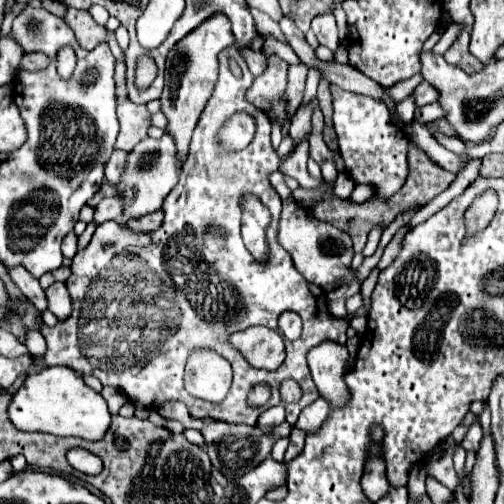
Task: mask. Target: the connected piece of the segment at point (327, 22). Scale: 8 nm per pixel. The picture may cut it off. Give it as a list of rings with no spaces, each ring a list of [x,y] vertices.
[[[322,13],[322,17],[312,19],[312,31],[316,33],[320,45],[326,45],[332,51],[338,47],[338,27],[332,13]]]

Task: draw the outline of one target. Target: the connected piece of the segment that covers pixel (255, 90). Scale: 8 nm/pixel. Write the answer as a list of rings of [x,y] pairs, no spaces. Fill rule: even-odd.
[[[272,57],[268,59],[266,71],[254,79],[252,87],[248,89],[248,101],[254,103],[264,113],[272,113],[278,117],[280,125],[284,125],[286,111],[284,111],[284,89],[286,89],[286,71],[288,63]]]

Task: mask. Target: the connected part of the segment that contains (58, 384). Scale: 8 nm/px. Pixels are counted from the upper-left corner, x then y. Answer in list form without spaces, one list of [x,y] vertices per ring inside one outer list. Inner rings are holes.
[[[46,367],[42,373],[28,375],[24,385],[12,395],[8,409],[10,421],[20,431],[40,431],[56,437],[80,437],[100,441],[110,427],[112,413],[100,393],[90,389],[76,371],[68,367]]]

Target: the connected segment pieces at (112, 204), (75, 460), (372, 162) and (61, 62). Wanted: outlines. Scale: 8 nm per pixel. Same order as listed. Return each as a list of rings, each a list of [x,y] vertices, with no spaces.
[[[104,197],[96,207],[94,207],[94,225],[102,225],[102,221],[118,221],[122,213],[122,199],[120,197]]]
[[[72,449],[72,453],[68,453],[68,461],[76,471],[86,475],[96,475],[102,471],[102,461],[84,449]]]
[[[330,85],[330,91],[334,107],[334,129],[350,179],[356,185],[374,187],[380,199],[391,198],[408,175],[408,139],[396,125],[392,125],[384,103],[342,91],[336,85]]]
[[[62,49],[58,53],[58,75],[68,79],[68,77],[72,77],[74,67],[76,67],[76,55],[72,53],[72,49]]]

